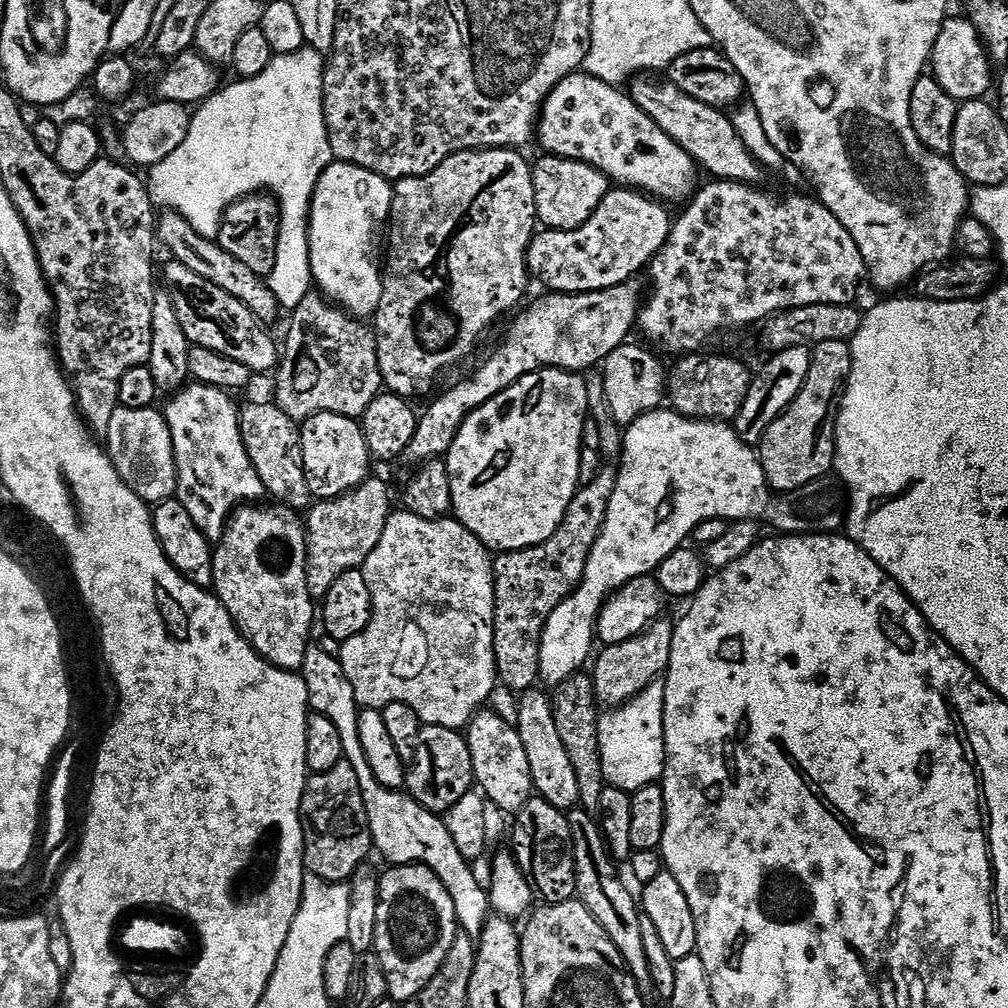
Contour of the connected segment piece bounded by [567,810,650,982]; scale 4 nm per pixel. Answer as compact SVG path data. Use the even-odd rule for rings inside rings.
M572 810L567 813L572 831L572 845L576 855L576 890L580 903L585 904L594 914L598 926L606 930L610 942L622 954L628 964L628 971L638 982L649 979L648 955L646 942L642 938L642 908L632 897L632 892L620 881L616 873L617 865L608 851L608 843L604 841L604 833L600 831L597 817L593 813L583 810ZM616 867L616 868L615 868Z

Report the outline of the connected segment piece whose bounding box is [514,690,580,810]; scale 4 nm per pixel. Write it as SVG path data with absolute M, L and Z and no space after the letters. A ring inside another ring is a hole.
M529 690L519 693L520 713L514 717L517 730L520 731L522 746L526 746L526 756L530 758L530 772L532 774L532 787L535 795L541 800L550 802L550 806L572 810L580 804L578 774L574 772L574 765L570 762L570 754L566 754L566 746L562 746L562 737L558 734L558 725L554 722L552 697L546 691Z

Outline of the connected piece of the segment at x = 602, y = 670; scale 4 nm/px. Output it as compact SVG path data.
M661 618L642 634L621 644L607 645L603 649L604 653L595 657L596 669L590 672L592 685L596 687L597 701L601 705L608 704L604 706L619 706L644 692L646 686L657 683L668 671L675 633L673 621Z

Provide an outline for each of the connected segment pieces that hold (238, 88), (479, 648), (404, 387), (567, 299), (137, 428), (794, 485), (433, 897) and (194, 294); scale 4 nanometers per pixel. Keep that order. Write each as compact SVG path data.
M301 50L294 54L282 54L281 56L273 55L270 66L266 66L266 70L262 70L262 74L258 74L249 80L237 79L236 84L225 83L220 91L216 92L203 104L199 105L192 112L192 121L188 127L186 138L182 142L182 146L178 146L178 150L174 150L174 154L170 154L170 158L166 158L162 162L153 164L146 176L148 193L152 199L153 205L157 209L177 212L182 214L182 218L186 218L186 222L190 222L190 226L194 226L194 230L198 230L198 234L202 234L206 238L216 240L220 235L220 222L224 211L234 202L238 202L244 196L253 194L268 193L276 197L280 203L280 237L278 238L278 254L276 255L276 265L272 273L266 278L270 290L274 294L274 298L278 298L281 309L291 310L298 306L298 302L302 302L302 298L306 298L309 292L313 291L314 281L312 278L311 260L311 238L309 236L309 216L312 213L312 199L316 193L318 182L322 178L322 174L326 169L334 163L332 155L332 147L328 141L328 127L326 126L326 118L324 117L324 78L322 75L322 60L319 53L311 50Z
M396 510L391 513L382 538L378 546L374 547L373 553L366 558L362 567L366 586L370 586L372 595L372 617L362 630L354 638L343 641L339 645L338 659L342 670L346 670L346 678L350 678L350 686L354 686L354 694L361 709L382 710L394 702L402 702L410 706L418 714L421 725L433 724L443 728L467 729L472 723L473 716L477 715L485 707L484 704L492 696L492 691L498 688L498 669L496 667L496 651L494 650L494 614L496 613L496 570L494 556L477 536L470 534L466 526L462 526L455 518L443 518L427 520L418 514L405 510Z
M476 148L473 152L459 152L446 158L446 162L442 162L442 166L430 170L430 174L395 181L392 189L390 235L386 240L386 263L382 268L384 278L382 298L374 317L380 373L384 379L384 388L387 391L405 398L426 395L435 386L436 379L443 372L448 372L455 364L462 363L475 350L476 343L487 334L488 327L495 320L502 319L511 308L517 307L516 309L519 309L521 307L520 299L523 298L524 291L528 288L528 280L530 281L528 247L538 231L536 207L534 206L532 164L524 155L523 151L514 148Z
M633 278L597 292L552 290L549 296L534 301L528 309L525 307L505 334L504 341L485 358L484 365L473 374L472 380L454 385L425 412L419 413L406 460L413 466L420 466L427 461L447 457L462 422L466 422L469 414L490 402L490 398L502 394L502 390L514 386L514 382L526 374L537 372L540 368L560 368L563 372L588 374L595 364L596 367L603 365L605 358L626 343L632 328L634 332L637 327L642 301L646 296L645 285L643 288L640 282Z
M159 407L142 410L116 408L114 418L110 418L106 439L107 454L118 470L122 482L126 482L126 486L130 486L130 490L134 490L134 494L138 494L138 498L142 498L145 504L155 506L175 497L178 470L174 458L174 442L170 426Z
M847 340L842 342L822 342L815 345L811 349L812 361L810 362L810 374L806 374L806 382L802 386L802 390L798 394L798 398L794 398L794 402L790 405L782 415L779 416L773 424L768 427L766 434L758 445L758 455L760 458L760 465L764 467L764 473L768 479L768 487L776 494L789 494L800 491L808 484L816 484L829 471L833 471L836 462L836 419L840 417L840 402L844 399L844 391L848 388L848 379L850 378L850 370L852 369L852 345Z
M398 864L380 876L378 930L374 954L382 962L388 995L403 1006L436 977L458 935L454 898L438 874L421 864Z
M169 259L167 263L162 268L162 280L163 283L164 280L168 283L166 288L178 310L178 322L182 322L182 330L186 330L186 338L193 346L218 350L218 354L226 354L226 358L234 358L234 362L250 366L254 374L271 373L279 365L282 352L278 340L264 329L267 328L265 321L242 306L238 298L226 294L222 286L202 278L202 274L194 274L194 270L190 270L182 262Z

